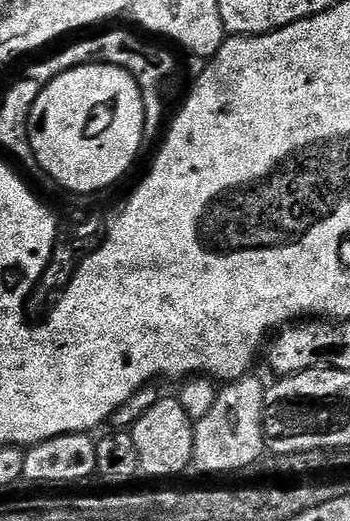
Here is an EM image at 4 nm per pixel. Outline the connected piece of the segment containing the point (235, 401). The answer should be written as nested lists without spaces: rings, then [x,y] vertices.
[[[245,376],[236,379],[235,382],[229,382],[217,393],[214,400],[214,408],[210,408],[210,412],[206,412],[206,416],[202,416],[200,422],[195,423],[196,431],[194,432],[194,452],[192,453],[192,460],[195,469],[205,470],[208,474],[228,474],[231,470],[234,472],[241,472],[248,464],[253,464],[265,453],[266,447],[264,445],[264,392],[266,389],[265,383],[260,383],[258,379],[253,376]]]

